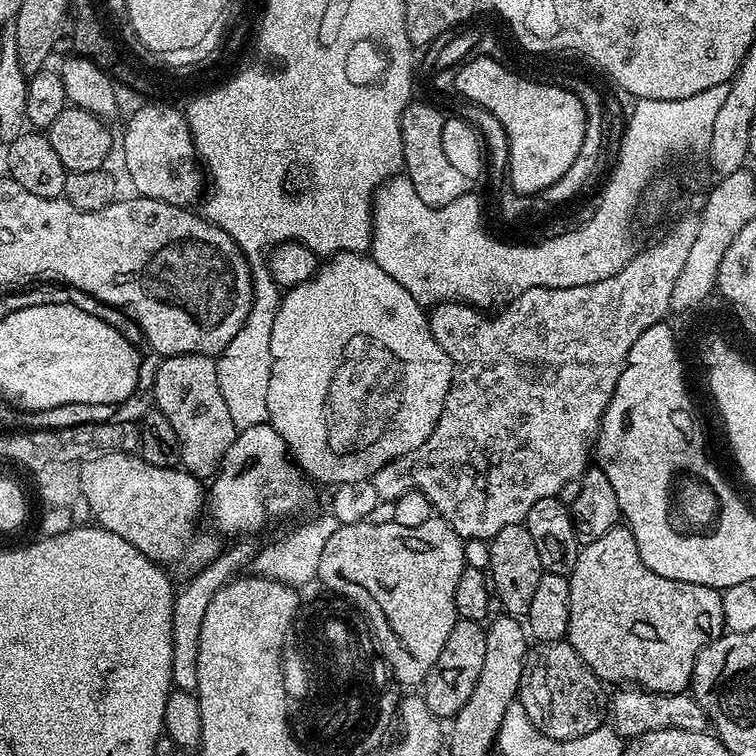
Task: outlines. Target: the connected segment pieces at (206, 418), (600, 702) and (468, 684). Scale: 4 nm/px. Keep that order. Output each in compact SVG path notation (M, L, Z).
M192 354L157 363L154 370L156 377L152 380L152 396L156 399L155 411L170 418L174 434L180 432L190 474L197 478L215 476L224 462L224 455L236 441L238 431L234 418L230 418L226 398L222 398L222 386L218 386L216 360L211 356Z
M567 642L555 644L533 643L528 649L520 679L519 702L525 707L530 722L542 736L552 739L573 740L590 734L606 724L605 685L582 662L582 658Z
M457 619L454 630L446 637L446 646L442 646L442 654L438 654L438 662L430 666L430 674L426 674L422 685L422 695L430 714L437 718L451 718L470 702L470 694L474 694L474 686L478 686L478 674L482 674L482 666L486 659L486 628L478 620Z

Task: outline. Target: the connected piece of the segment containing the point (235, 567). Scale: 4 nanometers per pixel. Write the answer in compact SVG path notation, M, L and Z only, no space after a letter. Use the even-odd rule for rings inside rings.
M255 539L237 540L240 541L229 552L228 549L221 551L202 570L191 573L188 585L176 592L172 607L172 682L182 691L195 693L198 686L198 634L202 632L202 618L206 614L206 606L210 606L210 598L214 598L214 594L218 594L229 580L237 579L256 557L258 544L252 541Z

